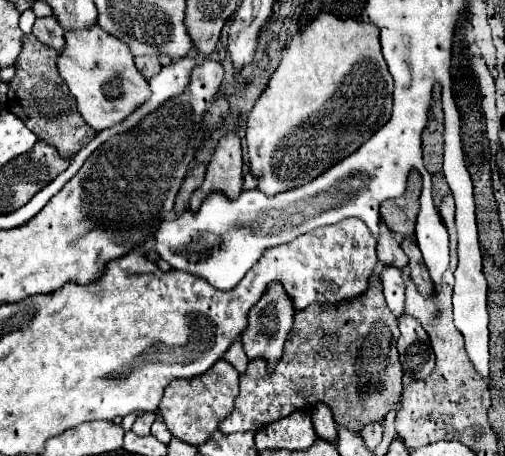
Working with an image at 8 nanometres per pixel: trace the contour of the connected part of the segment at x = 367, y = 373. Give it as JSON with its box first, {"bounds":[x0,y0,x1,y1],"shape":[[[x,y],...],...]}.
{"bounds":[219,275,403,435],"shape":[[[375,275],[369,279],[367,291],[355,299],[347,299],[337,305],[311,305],[303,311],[297,311],[295,323],[285,341],[283,355],[273,371],[267,371],[267,359],[249,361],[247,371],[241,375],[241,393],[235,399],[235,409],[219,425],[219,431],[223,431],[225,435],[257,431],[295,411],[313,409],[319,403],[325,403],[333,411],[335,423],[339,427],[347,427],[349,431],[361,431],[367,423],[383,421],[387,411],[391,411],[391,407],[401,401],[403,393],[403,369],[395,347],[397,339],[397,319],[387,309],[383,299],[383,285]]]}

